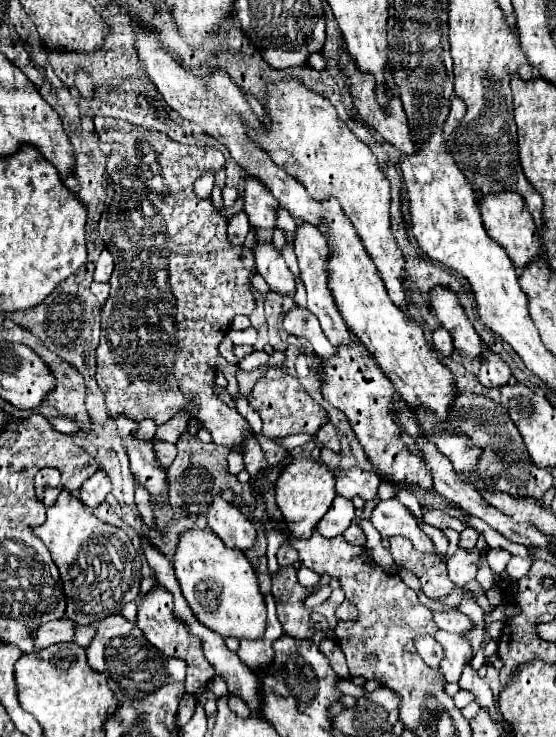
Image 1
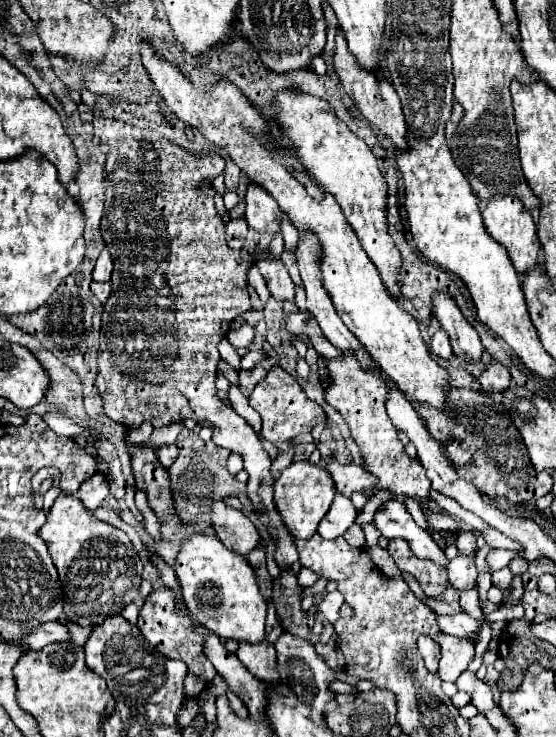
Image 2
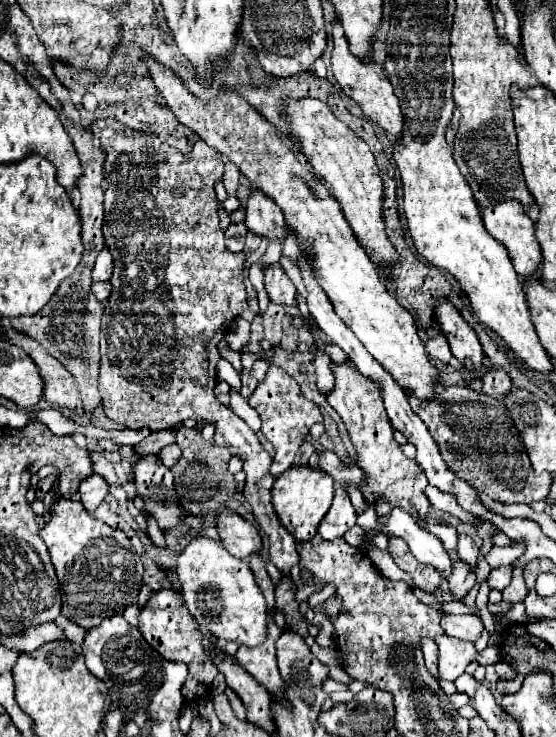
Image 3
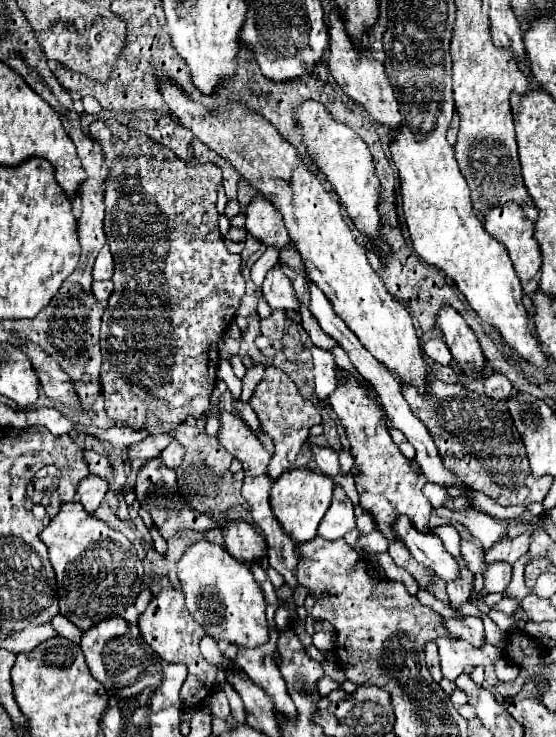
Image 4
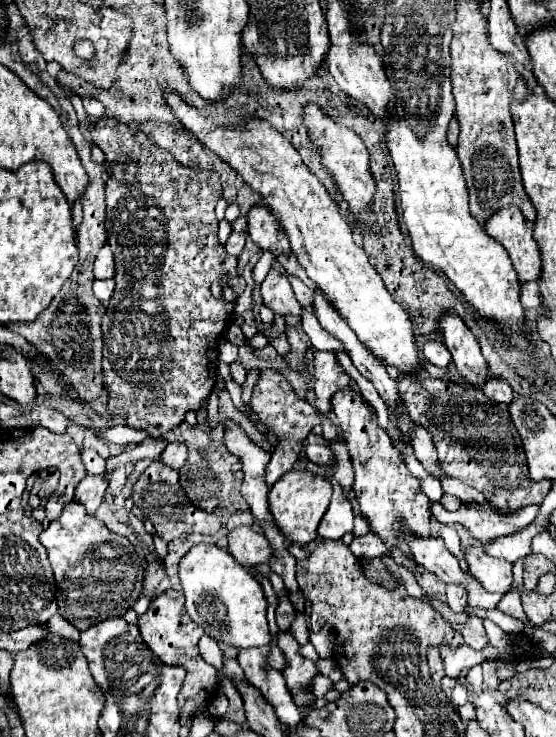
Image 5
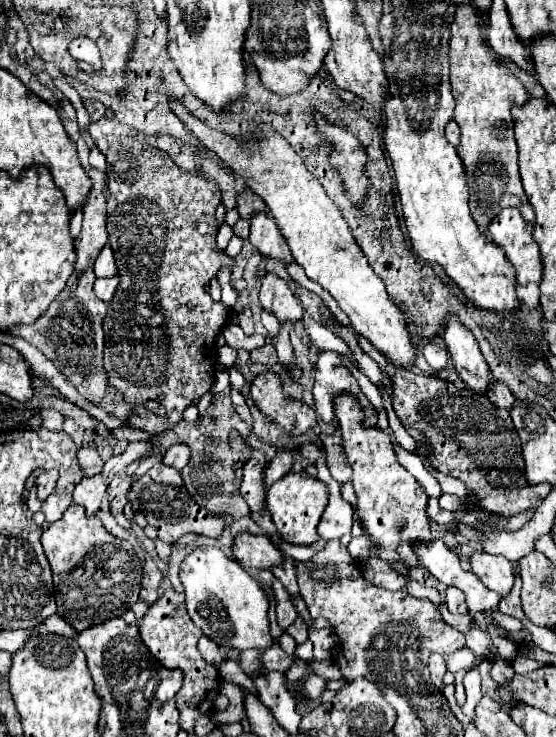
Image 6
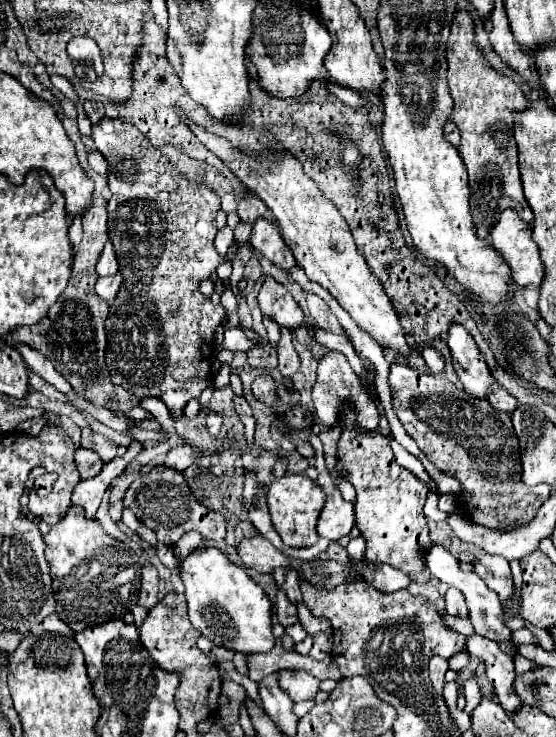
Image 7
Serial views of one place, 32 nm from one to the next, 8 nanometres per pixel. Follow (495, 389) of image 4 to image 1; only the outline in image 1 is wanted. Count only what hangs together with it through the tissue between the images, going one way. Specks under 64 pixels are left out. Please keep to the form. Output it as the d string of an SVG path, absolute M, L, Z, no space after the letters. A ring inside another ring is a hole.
M486 348L486 352L480 354L478 380L480 380L480 384L484 384L488 388L504 386L510 382L510 368L498 354L494 354L492 350Z

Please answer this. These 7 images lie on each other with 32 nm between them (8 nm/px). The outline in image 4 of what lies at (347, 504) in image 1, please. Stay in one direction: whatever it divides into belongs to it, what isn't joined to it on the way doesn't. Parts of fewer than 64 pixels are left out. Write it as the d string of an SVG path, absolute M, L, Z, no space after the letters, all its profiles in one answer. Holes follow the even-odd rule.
M336 486L334 488L334 498L332 504L326 512L326 516L322 518L320 526L318 526L318 534L326 540L338 540L342 538L346 532L350 532L356 526L356 516L354 516L354 506L350 502L350 498L346 496L344 488Z

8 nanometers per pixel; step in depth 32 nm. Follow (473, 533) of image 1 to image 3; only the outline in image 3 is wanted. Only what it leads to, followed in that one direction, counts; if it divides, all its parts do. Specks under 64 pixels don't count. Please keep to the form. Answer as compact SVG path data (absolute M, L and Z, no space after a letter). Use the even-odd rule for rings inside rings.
M460 534L458 536L458 556L460 558L464 558L468 564L476 566L478 552L480 552L480 548L476 546L476 542L474 542L472 536L468 536L468 534Z

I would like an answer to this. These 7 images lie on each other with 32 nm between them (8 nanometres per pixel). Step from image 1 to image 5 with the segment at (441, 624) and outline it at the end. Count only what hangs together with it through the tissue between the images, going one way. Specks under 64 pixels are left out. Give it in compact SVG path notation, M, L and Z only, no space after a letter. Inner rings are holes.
M470 616L466 620L466 624L450 624L450 628L454 632L462 632L466 644L472 646L472 648L476 648L476 650L480 650L480 648L484 648L488 644L482 620L476 620L476 616Z

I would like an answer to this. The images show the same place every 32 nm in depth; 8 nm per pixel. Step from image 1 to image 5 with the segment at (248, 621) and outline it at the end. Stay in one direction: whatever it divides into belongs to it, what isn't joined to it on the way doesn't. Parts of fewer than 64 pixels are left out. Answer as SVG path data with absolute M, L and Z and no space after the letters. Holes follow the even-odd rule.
M196 544L180 560L178 576L186 596L186 610L208 636L236 648L254 648L270 642L266 622L268 604L262 586L254 580L250 570L238 564L228 552L216 546Z

